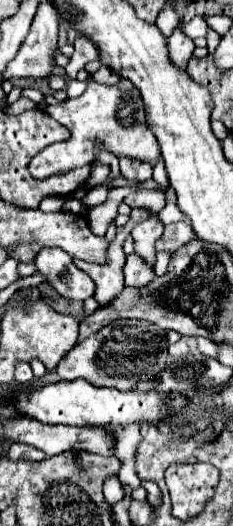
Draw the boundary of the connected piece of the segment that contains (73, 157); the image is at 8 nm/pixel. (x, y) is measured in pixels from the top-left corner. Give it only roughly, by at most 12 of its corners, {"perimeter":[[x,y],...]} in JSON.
{"perimeter":[[90,79],[46,111],[70,139],[46,147],[30,173],[46,179],[94,165],[96,141],[116,157],[154,163],[140,91]]}

